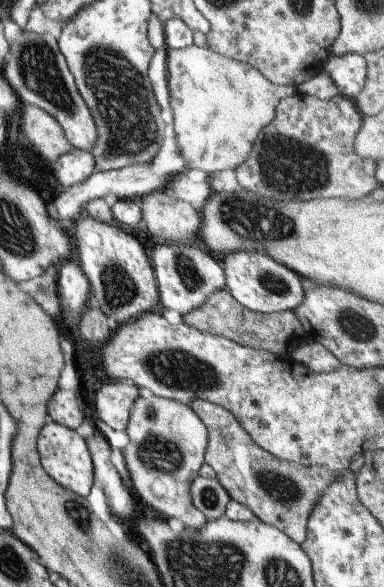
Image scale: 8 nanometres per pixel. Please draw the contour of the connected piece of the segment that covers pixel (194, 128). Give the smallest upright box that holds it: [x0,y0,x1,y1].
[167,44,298,175]

